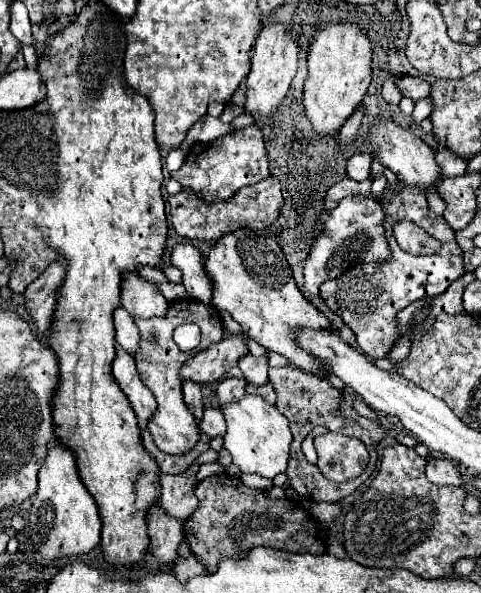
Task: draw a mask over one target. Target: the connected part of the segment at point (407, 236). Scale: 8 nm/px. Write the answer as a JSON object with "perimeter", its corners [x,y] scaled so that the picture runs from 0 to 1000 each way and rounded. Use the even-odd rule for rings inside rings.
{"perimeter":[[[854,371],[821,374],[817,395],[825,401],[825,411],[854,428],[909,428],[917,422],[917,408],[896,401],[879,384],[871,384]]]}

